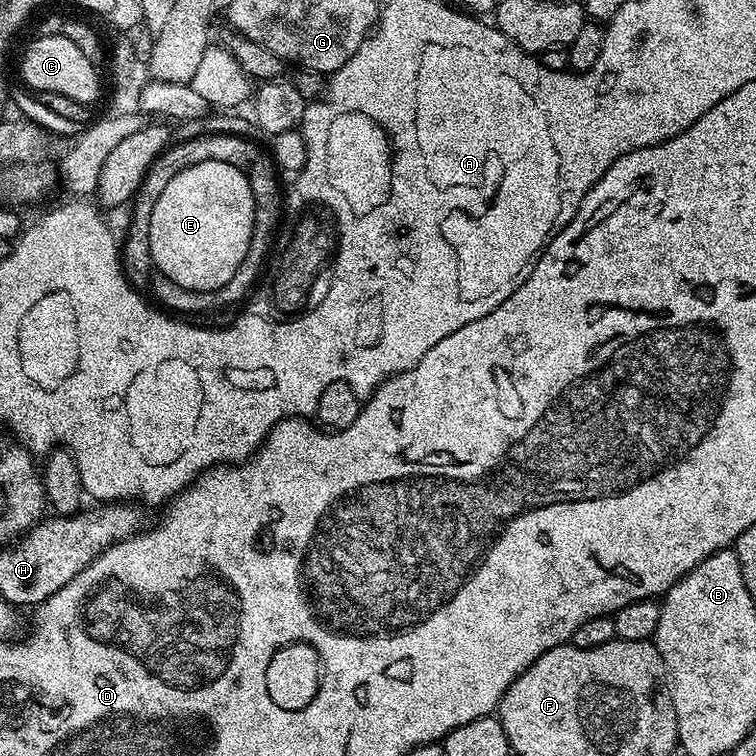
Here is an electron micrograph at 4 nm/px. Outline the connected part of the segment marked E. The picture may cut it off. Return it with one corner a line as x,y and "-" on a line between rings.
203,160
170,178
150,214
150,254
157,273
195,292
213,292
242,266
254,226
250,182
226,162

